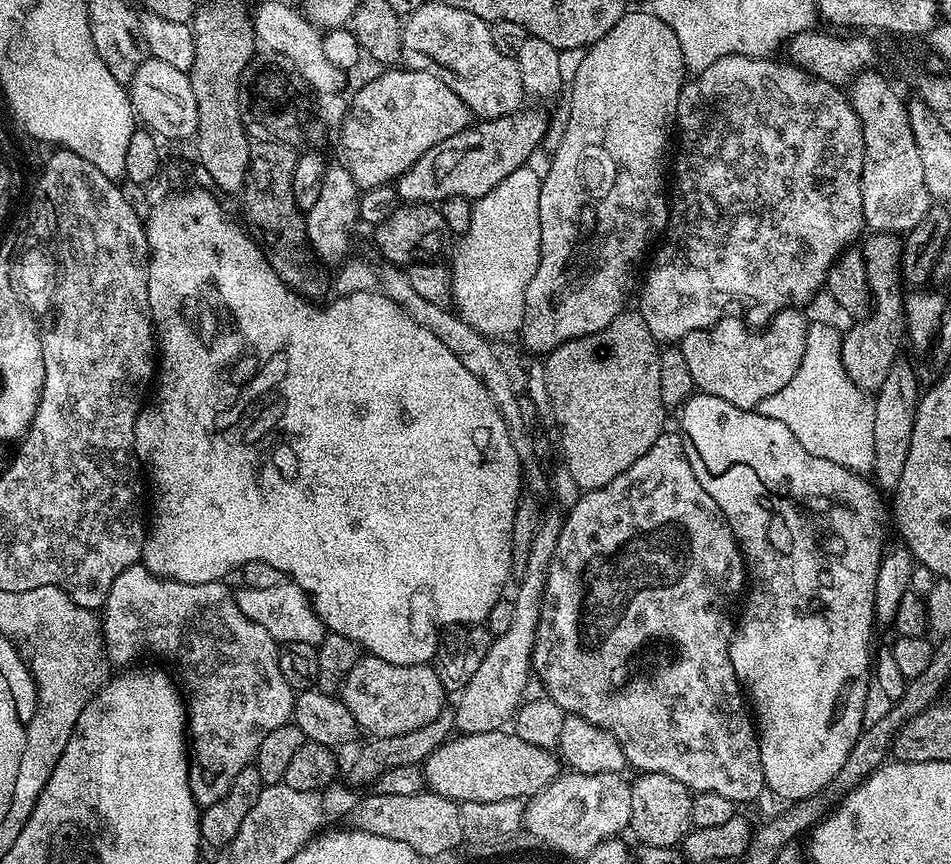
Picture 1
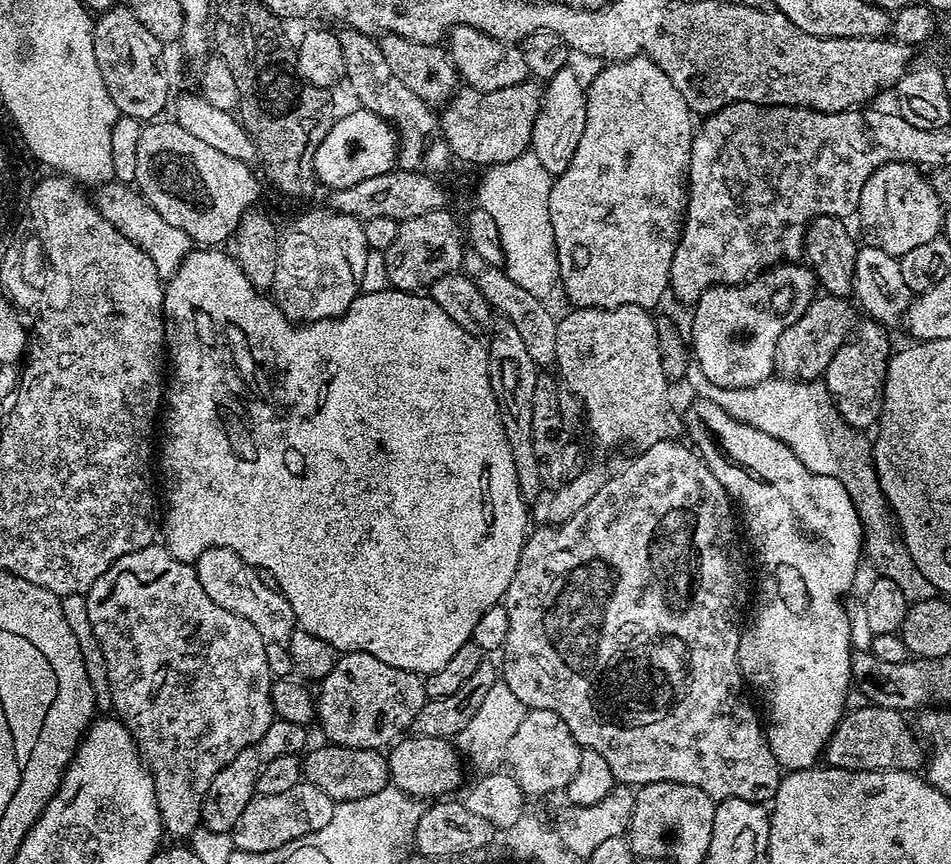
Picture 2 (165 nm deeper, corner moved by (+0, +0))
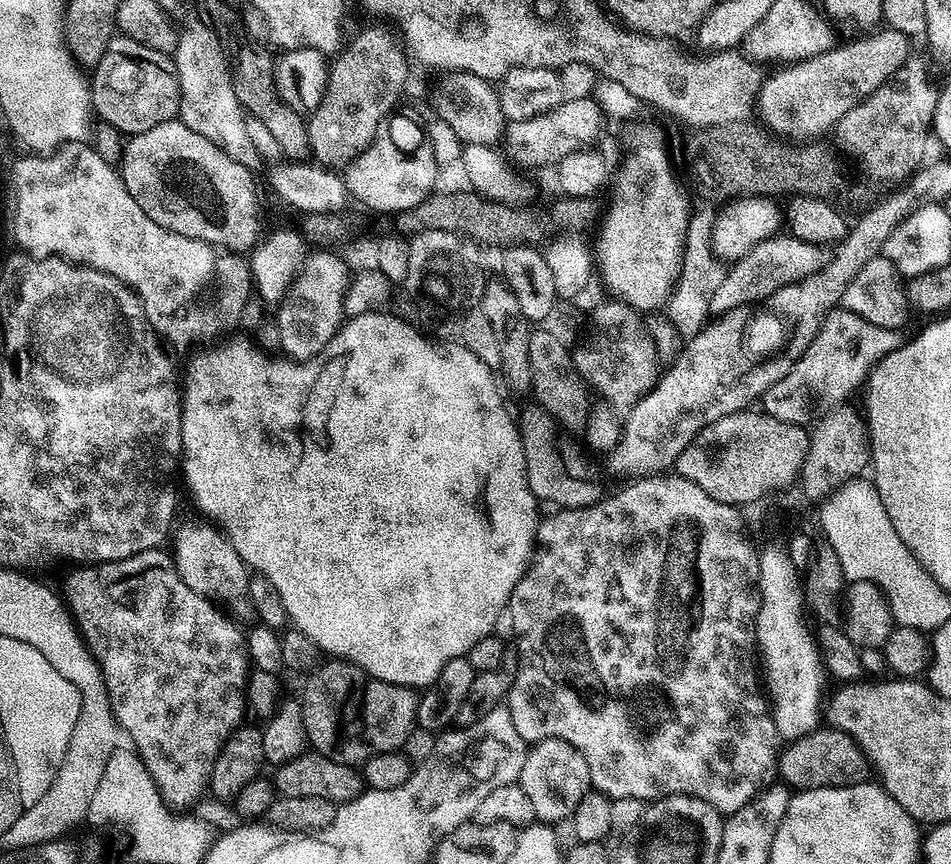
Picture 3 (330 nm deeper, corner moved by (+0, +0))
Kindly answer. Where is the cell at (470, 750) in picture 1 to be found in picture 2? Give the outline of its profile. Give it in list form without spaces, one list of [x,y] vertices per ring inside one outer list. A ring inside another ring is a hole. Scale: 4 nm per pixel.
[[[409,735],[393,743],[386,757],[391,787],[398,789],[399,792],[405,792],[407,796],[420,802],[451,797],[452,791],[464,780],[464,772],[460,769],[462,756],[454,747],[452,740]]]

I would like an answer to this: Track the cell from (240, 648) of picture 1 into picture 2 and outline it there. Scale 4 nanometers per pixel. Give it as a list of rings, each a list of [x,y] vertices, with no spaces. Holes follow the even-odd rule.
[[[153,542],[148,547],[126,554],[118,558],[90,586],[83,601],[84,612],[88,615],[88,628],[92,631],[92,636],[96,639],[96,644],[100,647],[100,656],[104,659],[104,672],[108,675],[108,692],[112,695],[112,704],[116,707],[115,715],[124,721],[128,732],[132,735],[132,741],[136,744],[136,750],[140,753],[143,767],[147,768],[149,776],[152,778],[154,786],[154,798],[158,802],[157,817],[162,822],[165,833],[170,837],[183,836],[188,838],[196,828],[201,827],[202,806],[206,798],[206,790],[210,790],[210,782],[214,782],[214,774],[218,770],[225,768],[242,750],[256,745],[270,730],[273,722],[272,703],[270,702],[270,690],[274,679],[270,666],[266,662],[266,641],[246,618],[238,618],[238,614],[230,614],[230,610],[222,610],[222,606],[214,606],[210,602],[210,597],[206,595],[206,590],[202,590],[202,582],[198,582],[196,569],[191,563],[183,559],[171,556],[168,549],[159,543]]]

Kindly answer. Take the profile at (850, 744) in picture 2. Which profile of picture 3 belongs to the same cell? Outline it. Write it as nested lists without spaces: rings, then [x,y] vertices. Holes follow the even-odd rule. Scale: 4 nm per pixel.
[[[820,726],[815,732],[799,736],[779,749],[776,771],[789,789],[805,792],[865,783],[870,776],[870,765],[852,738],[831,726]]]

